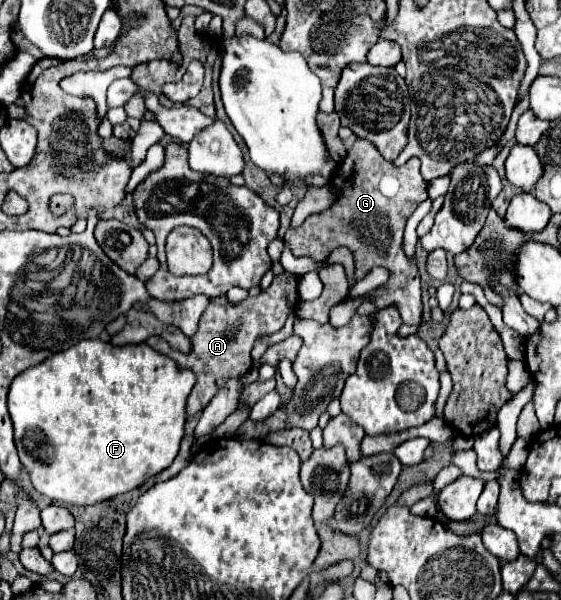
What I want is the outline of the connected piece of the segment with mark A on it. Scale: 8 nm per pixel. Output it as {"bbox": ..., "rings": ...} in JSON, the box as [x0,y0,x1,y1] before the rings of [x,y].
{"bbox":[147,272,299,416],"rings":[[[283,272],[281,276],[273,278],[273,282],[267,290],[261,290],[261,294],[257,294],[253,298],[245,298],[239,304],[231,304],[227,300],[227,296],[211,298],[205,314],[199,318],[197,332],[189,338],[191,340],[189,354],[173,350],[163,338],[157,338],[157,336],[147,340],[147,344],[151,348],[155,348],[157,352],[167,354],[179,366],[195,372],[197,384],[187,400],[187,416],[195,416],[197,412],[201,412],[211,402],[211,398],[217,394],[217,390],[223,386],[223,382],[227,382],[229,378],[239,378],[239,376],[247,374],[247,370],[251,370],[251,362],[253,362],[251,346],[253,346],[255,338],[261,334],[279,330],[283,326],[283,322],[287,320],[287,316],[295,310],[297,302],[299,302],[297,276],[291,272]]]}

